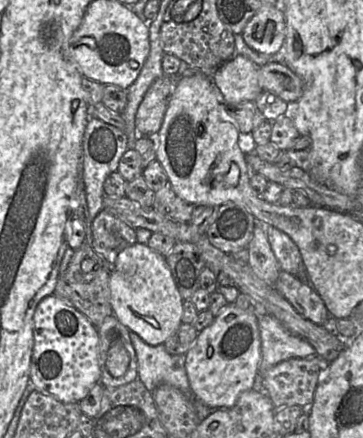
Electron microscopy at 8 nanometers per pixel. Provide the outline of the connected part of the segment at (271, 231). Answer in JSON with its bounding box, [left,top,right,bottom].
[267,225,307,280]

